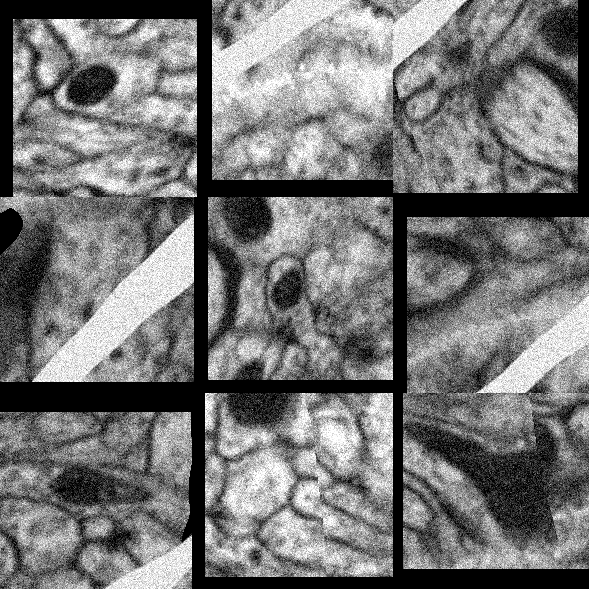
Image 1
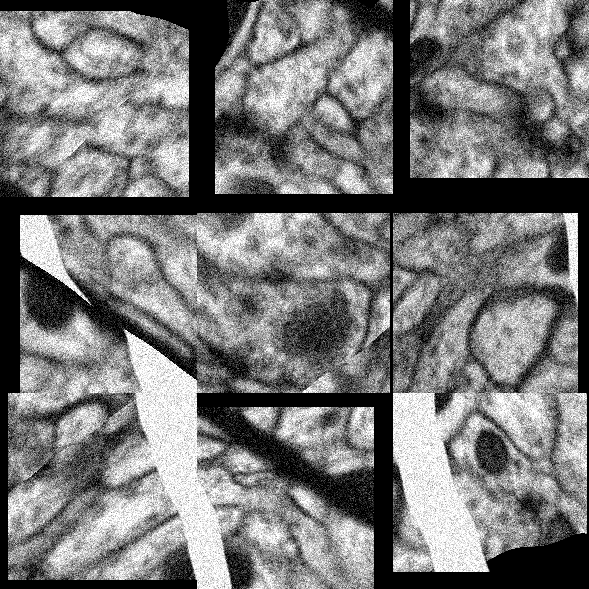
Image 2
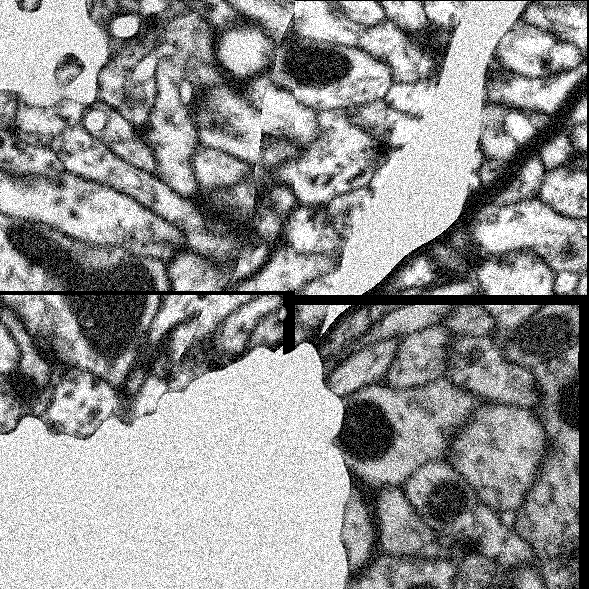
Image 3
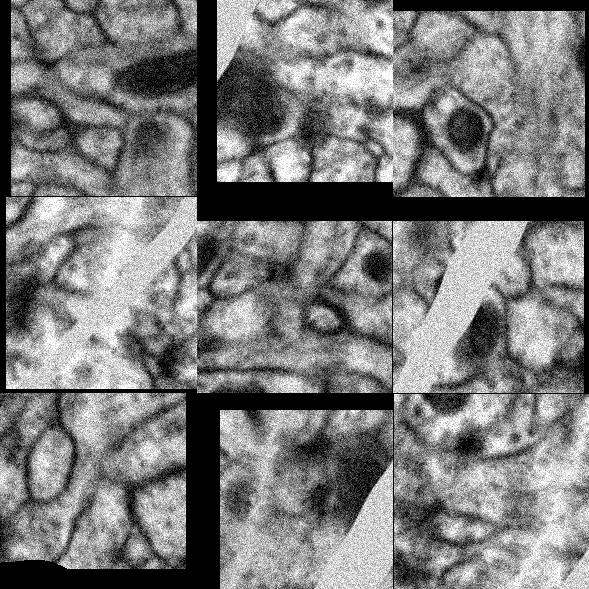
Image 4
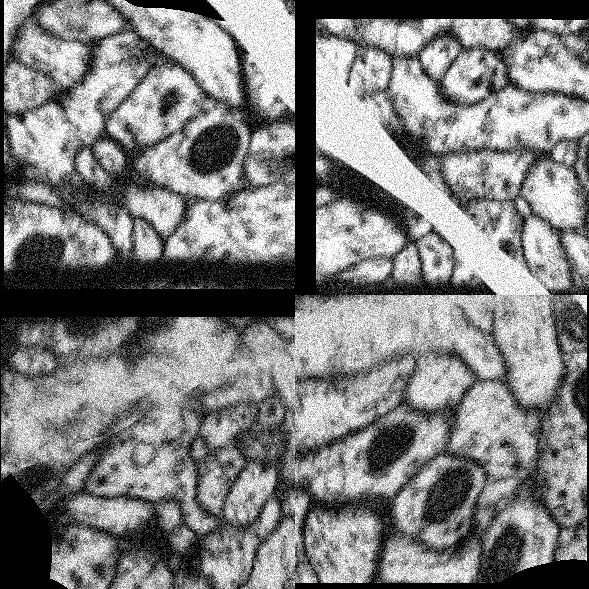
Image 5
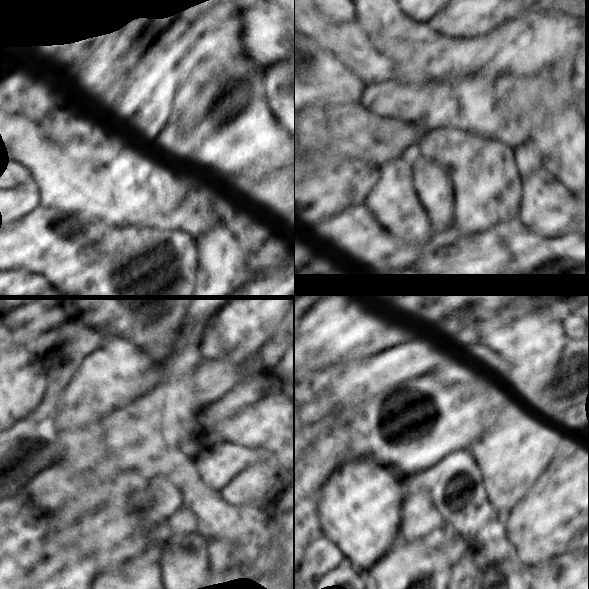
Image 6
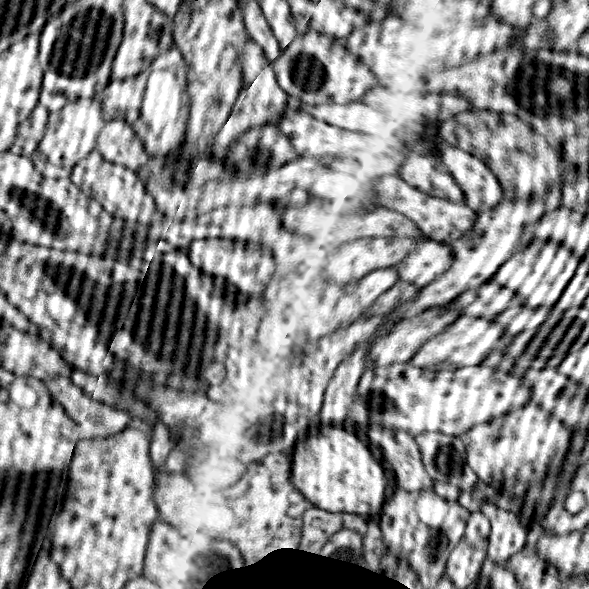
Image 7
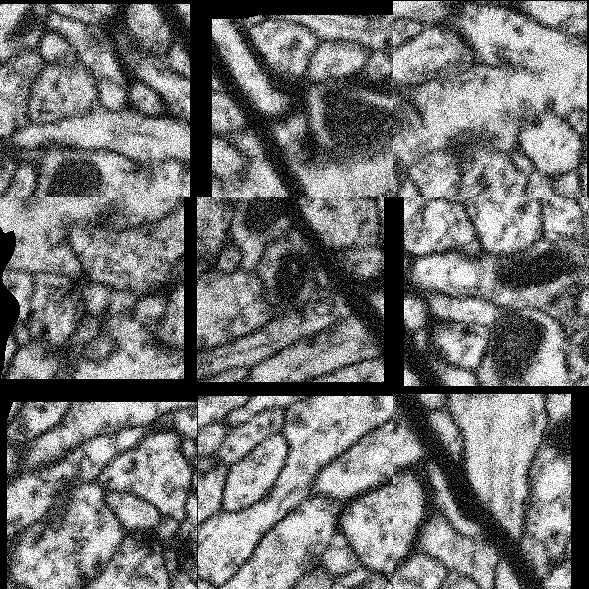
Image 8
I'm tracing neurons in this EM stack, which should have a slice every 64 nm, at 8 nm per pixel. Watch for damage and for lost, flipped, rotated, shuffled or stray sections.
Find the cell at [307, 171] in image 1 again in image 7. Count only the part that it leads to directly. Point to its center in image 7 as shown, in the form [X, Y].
[470, 341]

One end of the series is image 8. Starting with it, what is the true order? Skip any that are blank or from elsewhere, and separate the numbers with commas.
8, 4, 5, 2, 6, 3, 1, 7

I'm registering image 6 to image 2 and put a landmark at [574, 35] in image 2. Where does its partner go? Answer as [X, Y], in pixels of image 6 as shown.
[205, 432]

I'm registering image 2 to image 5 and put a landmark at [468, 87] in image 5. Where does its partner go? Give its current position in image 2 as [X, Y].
[86, 64]

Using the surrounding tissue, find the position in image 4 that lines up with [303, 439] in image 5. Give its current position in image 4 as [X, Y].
[99, 428]

